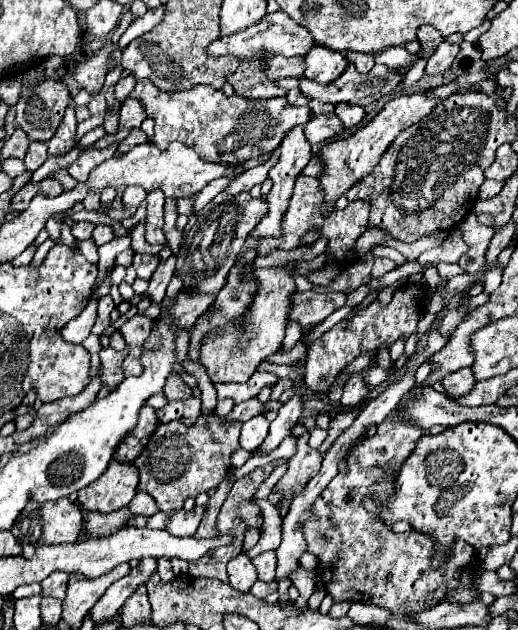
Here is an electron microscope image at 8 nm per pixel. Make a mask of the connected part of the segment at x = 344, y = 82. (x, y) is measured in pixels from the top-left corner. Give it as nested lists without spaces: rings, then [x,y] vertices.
[[[348,64],[348,68],[346,68],[346,72],[338,78],[338,80],[334,80],[332,84],[328,84],[328,86],[322,86],[322,84],[316,84],[316,82],[312,82],[312,80],[306,80],[306,78],[300,78],[300,90],[302,90],[302,94],[306,96],[306,98],[316,98],[316,100],[322,100],[322,102],[330,102],[330,104],[340,104],[340,102],[346,102],[346,104],[356,104],[356,106],[370,106],[372,102],[376,102],[376,100],[380,100],[380,98],[384,98],[384,96],[392,96],[392,94],[398,94],[402,88],[400,88],[400,84],[402,84],[402,80],[404,80],[404,70],[402,68],[394,68],[394,70],[390,70],[390,68],[386,68],[386,66],[382,66],[382,64],[376,64],[368,74],[360,74],[356,68],[354,68],[354,64]]]

